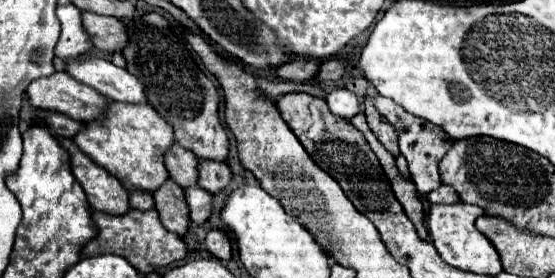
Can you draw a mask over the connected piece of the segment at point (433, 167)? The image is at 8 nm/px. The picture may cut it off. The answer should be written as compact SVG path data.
M375 96L373 98L373 106L377 108L377 112L389 122L393 124L397 130L399 130L399 150L401 154L405 156L407 164L409 164L409 172L411 172L411 180L413 184L417 186L417 192L421 196L427 196L429 192L433 192L435 188L441 186L441 178L439 178L439 172L437 172L437 164L439 160L447 154L449 146L453 144L453 140L435 124L423 120L423 118L417 118L413 114L409 114L407 110L403 110L397 102L393 102L391 98L385 98L385 96Z

